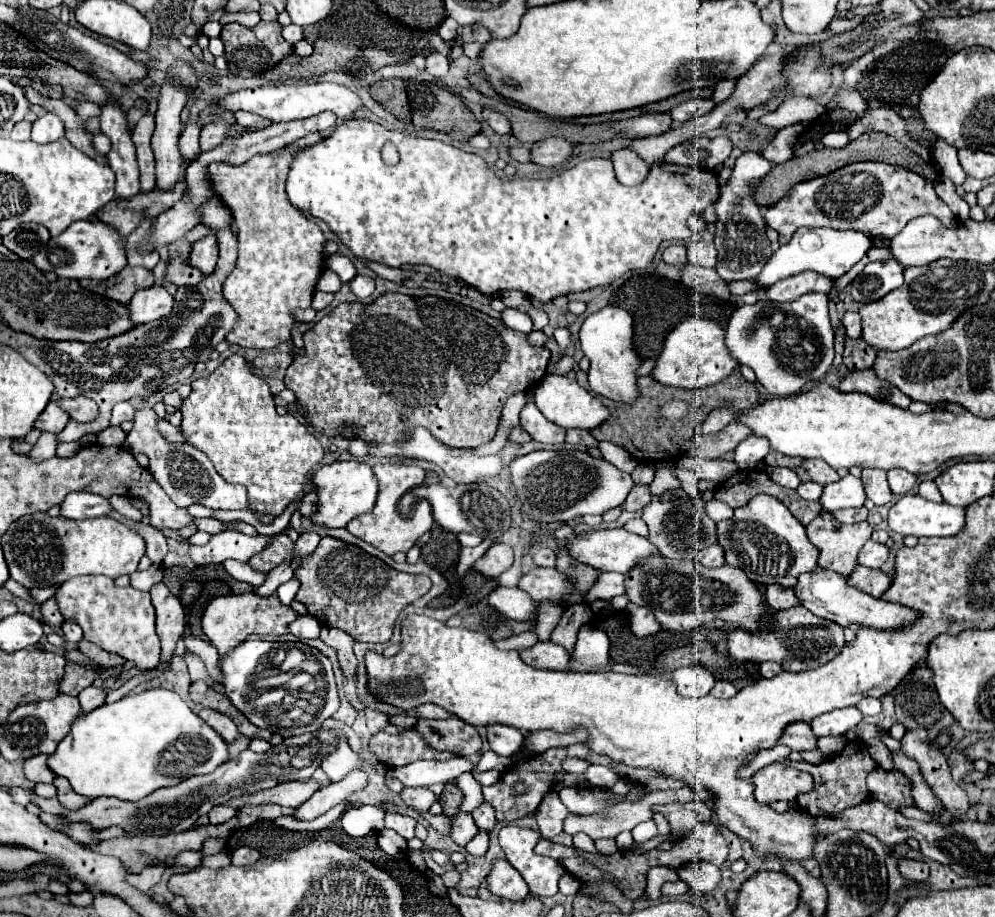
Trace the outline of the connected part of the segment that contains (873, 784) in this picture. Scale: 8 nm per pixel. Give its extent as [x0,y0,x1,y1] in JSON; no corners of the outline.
[867,768,915,812]

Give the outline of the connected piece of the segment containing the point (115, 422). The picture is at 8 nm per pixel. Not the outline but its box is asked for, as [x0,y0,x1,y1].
[111,402,133,426]

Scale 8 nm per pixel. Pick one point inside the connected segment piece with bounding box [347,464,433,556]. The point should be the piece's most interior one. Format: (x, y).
(384, 527)

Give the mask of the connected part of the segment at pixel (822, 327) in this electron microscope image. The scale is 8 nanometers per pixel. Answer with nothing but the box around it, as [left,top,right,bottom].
[725,292,833,396]

